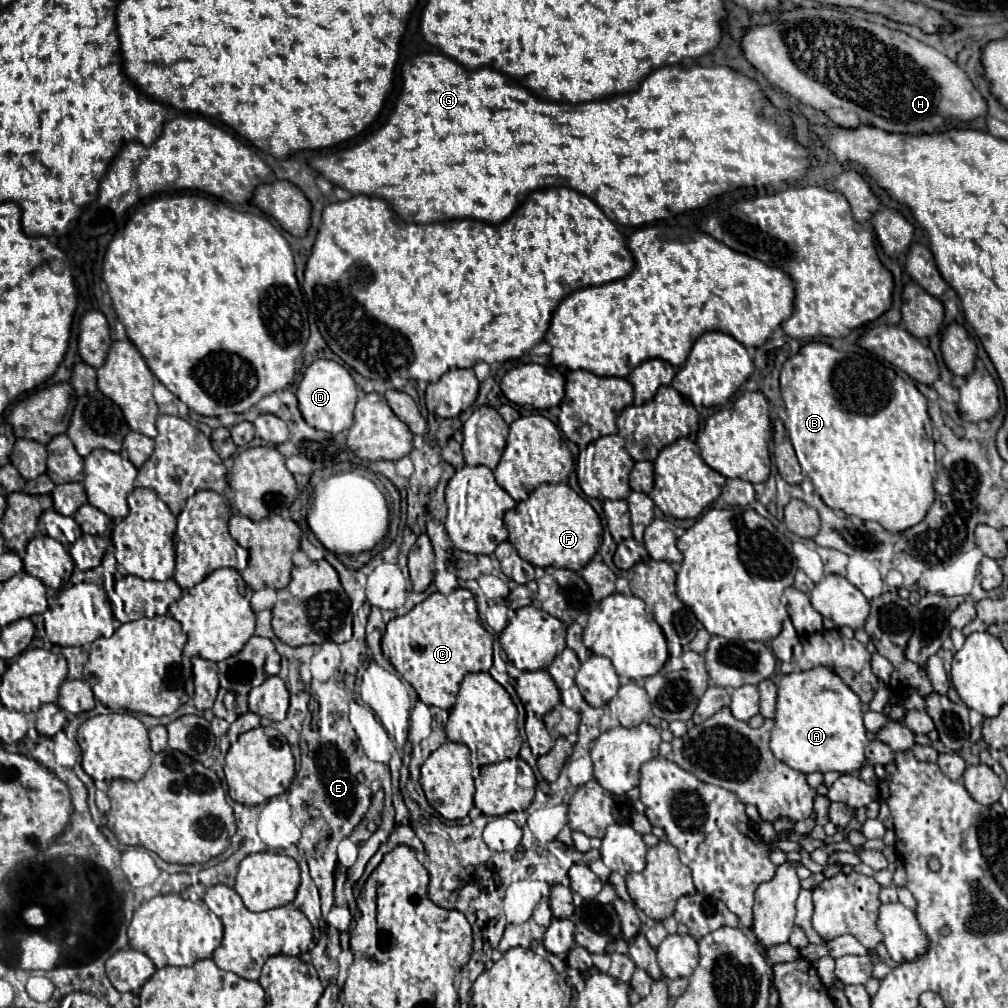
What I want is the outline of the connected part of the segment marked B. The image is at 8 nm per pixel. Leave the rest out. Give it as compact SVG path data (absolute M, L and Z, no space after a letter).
M808 342L784 362L780 392L782 406L778 417L792 440L802 474L812 480L826 506L862 520L876 520L892 534L924 520L936 498L936 460L934 440L926 430L926 424L930 424L926 398L912 380L904 380L874 356L838 352L828 344Z

